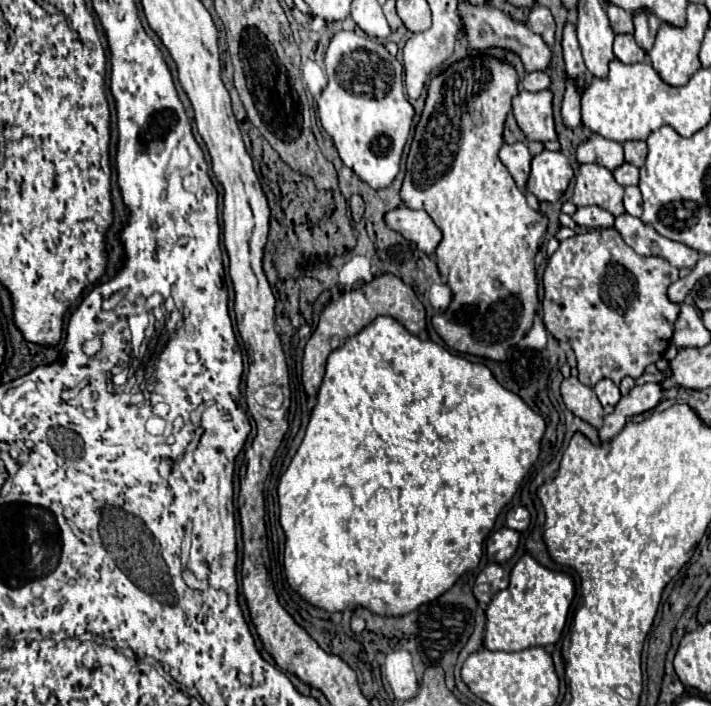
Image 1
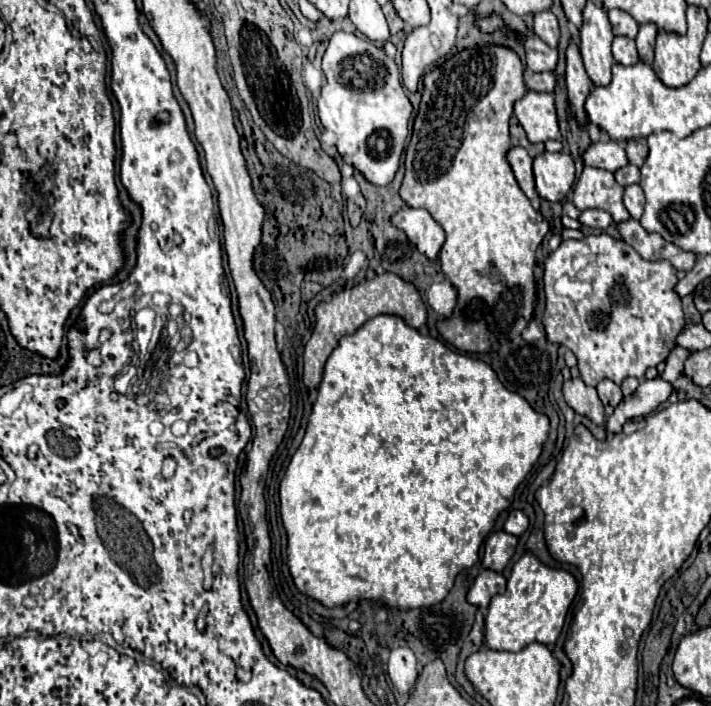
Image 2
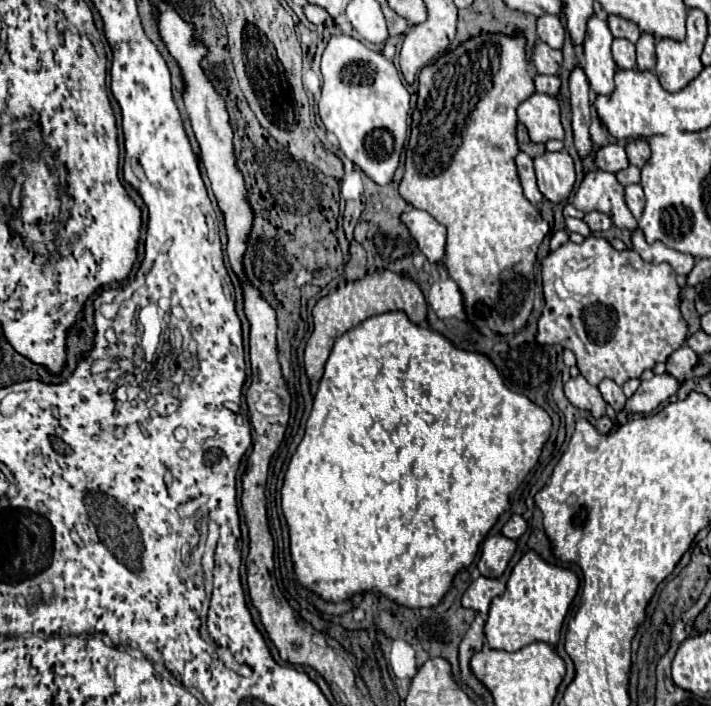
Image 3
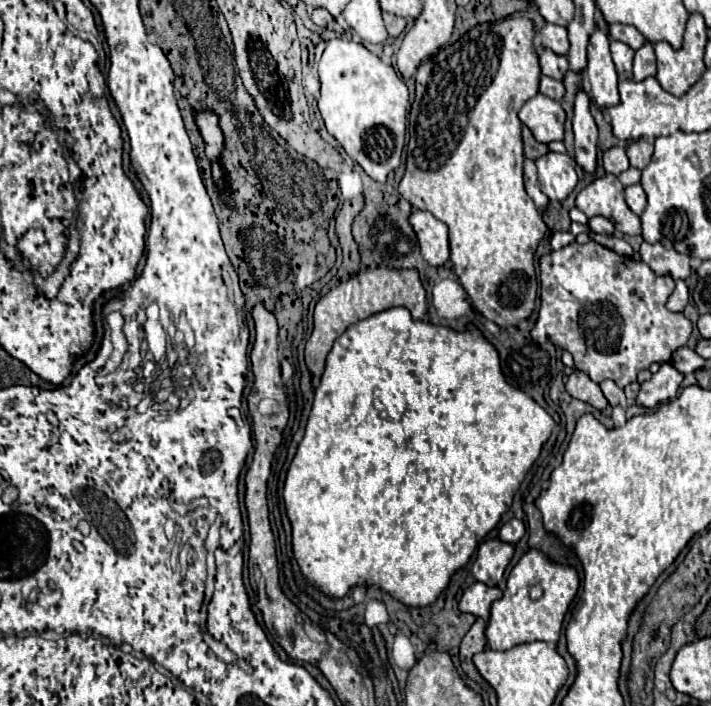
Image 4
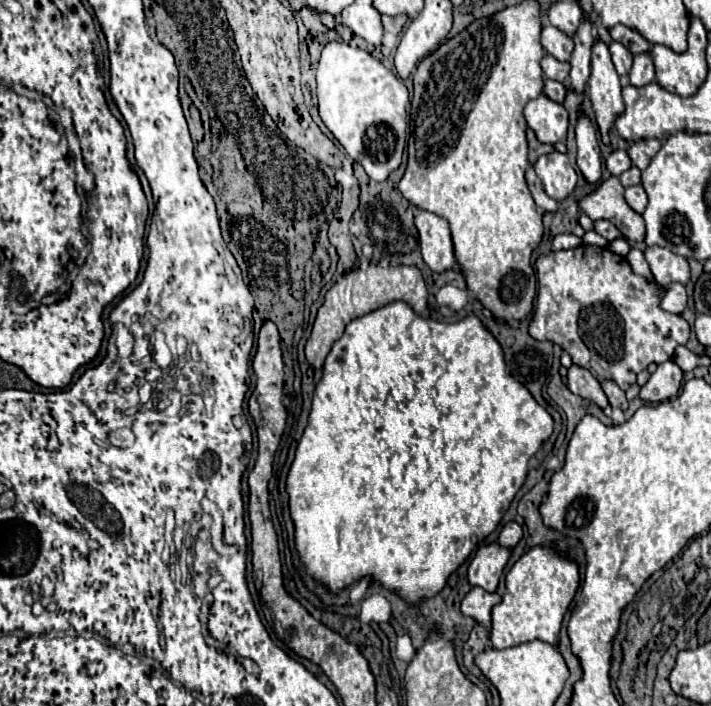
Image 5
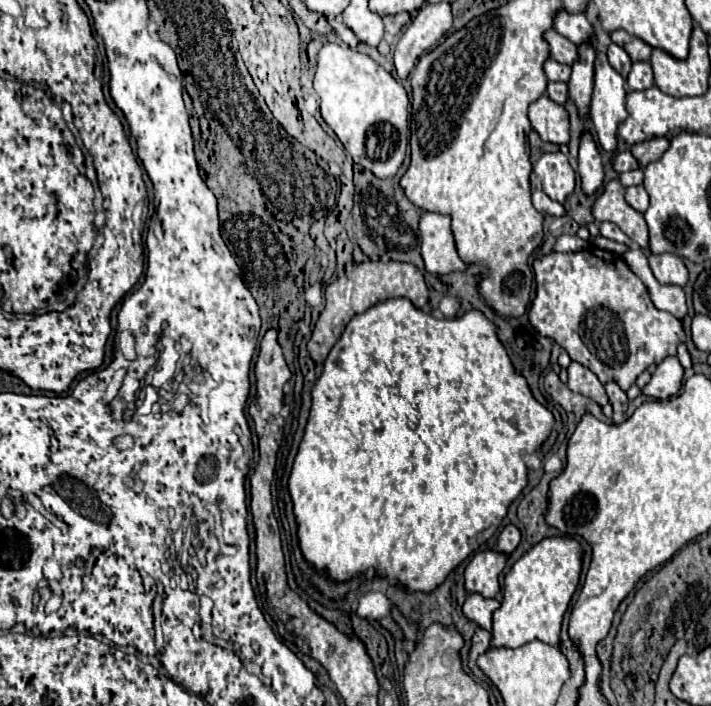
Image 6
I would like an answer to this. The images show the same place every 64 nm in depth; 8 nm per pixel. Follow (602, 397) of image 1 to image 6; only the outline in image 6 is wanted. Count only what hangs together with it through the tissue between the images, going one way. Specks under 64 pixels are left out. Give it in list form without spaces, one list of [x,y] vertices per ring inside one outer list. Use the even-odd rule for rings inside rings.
[[[608,382],[606,384],[606,394],[610,398],[610,404],[614,406],[614,412],[626,412],[628,398],[626,398],[626,392],[620,390],[616,382]]]

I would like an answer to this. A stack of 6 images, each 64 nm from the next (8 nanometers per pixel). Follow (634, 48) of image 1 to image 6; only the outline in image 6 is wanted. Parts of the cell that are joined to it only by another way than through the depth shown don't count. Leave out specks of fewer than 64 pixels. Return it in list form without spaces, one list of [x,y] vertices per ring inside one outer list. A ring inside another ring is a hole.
[[[614,42],[608,46],[608,62],[610,62],[610,66],[612,66],[622,78],[628,76],[630,66],[632,66],[632,60],[630,60],[630,56],[628,56],[618,44],[614,44]]]

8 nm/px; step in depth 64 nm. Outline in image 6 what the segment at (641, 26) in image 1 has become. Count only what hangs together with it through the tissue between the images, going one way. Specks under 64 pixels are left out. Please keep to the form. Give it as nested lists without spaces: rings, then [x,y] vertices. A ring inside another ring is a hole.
[[[636,62],[632,64],[632,70],[628,74],[628,90],[636,92],[636,90],[646,90],[654,86],[654,78],[652,78],[652,68],[648,62]]]

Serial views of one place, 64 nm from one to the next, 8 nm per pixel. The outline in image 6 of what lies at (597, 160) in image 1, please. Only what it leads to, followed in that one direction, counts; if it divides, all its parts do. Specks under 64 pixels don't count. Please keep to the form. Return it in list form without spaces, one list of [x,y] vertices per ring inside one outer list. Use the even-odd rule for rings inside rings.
[[[624,150],[620,154],[616,154],[614,158],[614,168],[616,172],[628,172],[628,170],[636,170],[636,168],[642,168],[640,162],[630,154],[630,150]]]

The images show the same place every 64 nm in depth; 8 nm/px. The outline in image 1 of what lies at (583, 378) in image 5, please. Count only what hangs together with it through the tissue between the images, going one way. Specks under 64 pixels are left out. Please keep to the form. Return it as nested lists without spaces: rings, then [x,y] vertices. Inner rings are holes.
[[[570,376],[562,382],[562,398],[570,412],[574,412],[578,418],[590,422],[594,428],[600,428],[604,412],[602,404],[598,402],[594,390],[590,386],[584,386],[578,378]]]

